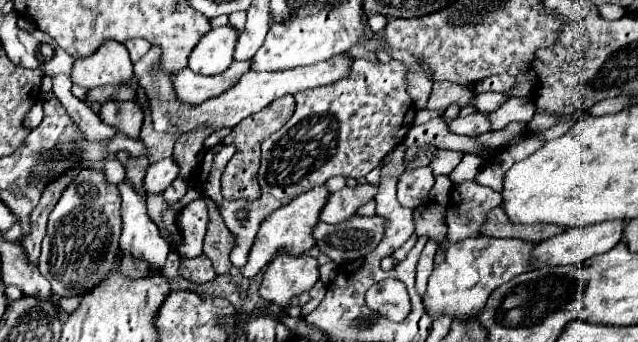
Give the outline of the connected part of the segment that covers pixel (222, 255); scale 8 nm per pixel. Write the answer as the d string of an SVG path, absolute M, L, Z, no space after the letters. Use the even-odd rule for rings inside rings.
M204 198L204 200L208 206L208 212L210 212L210 222L208 222L206 238L204 238L204 254L212 260L216 274L228 274L228 270L232 268L228 254L234 246L234 236L224 226L222 216L218 212L218 206L208 198Z

